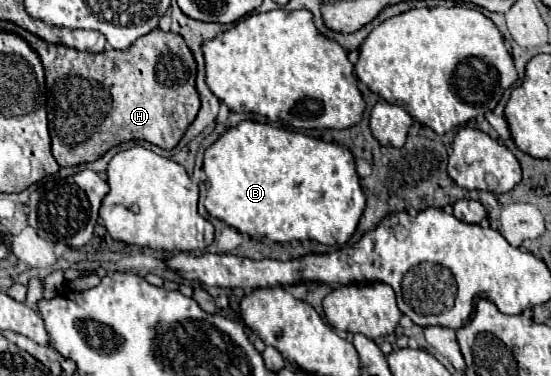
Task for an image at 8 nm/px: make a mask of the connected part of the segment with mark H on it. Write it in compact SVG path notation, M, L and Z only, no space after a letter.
M154 29L148 35L142 35L128 51L106 49L102 53L78 51L62 43L48 43L46 39L28 31L22 31L22 35L26 39L32 39L32 47L36 47L44 59L52 155L60 167L96 161L114 145L130 139L144 139L162 149L172 149L178 145L186 127L200 111L200 95L196 89L196 61L190 47L178 33L164 33L162 29Z

